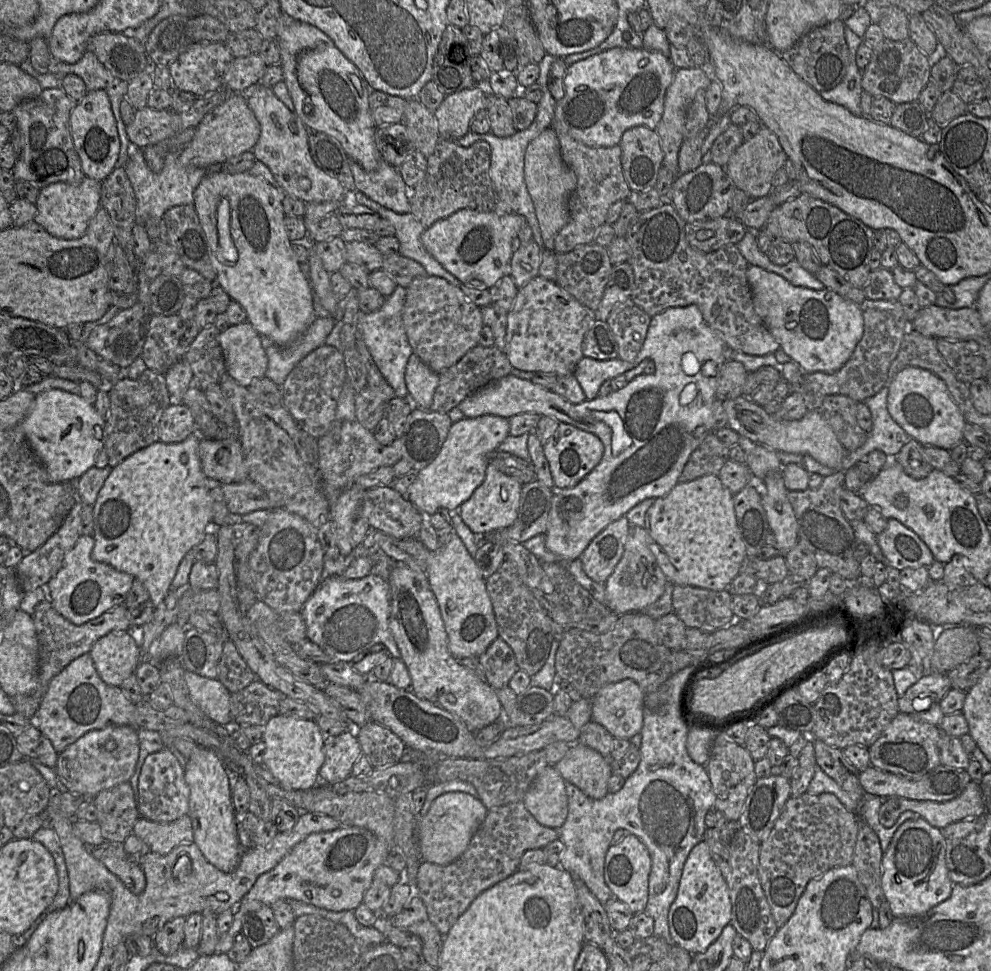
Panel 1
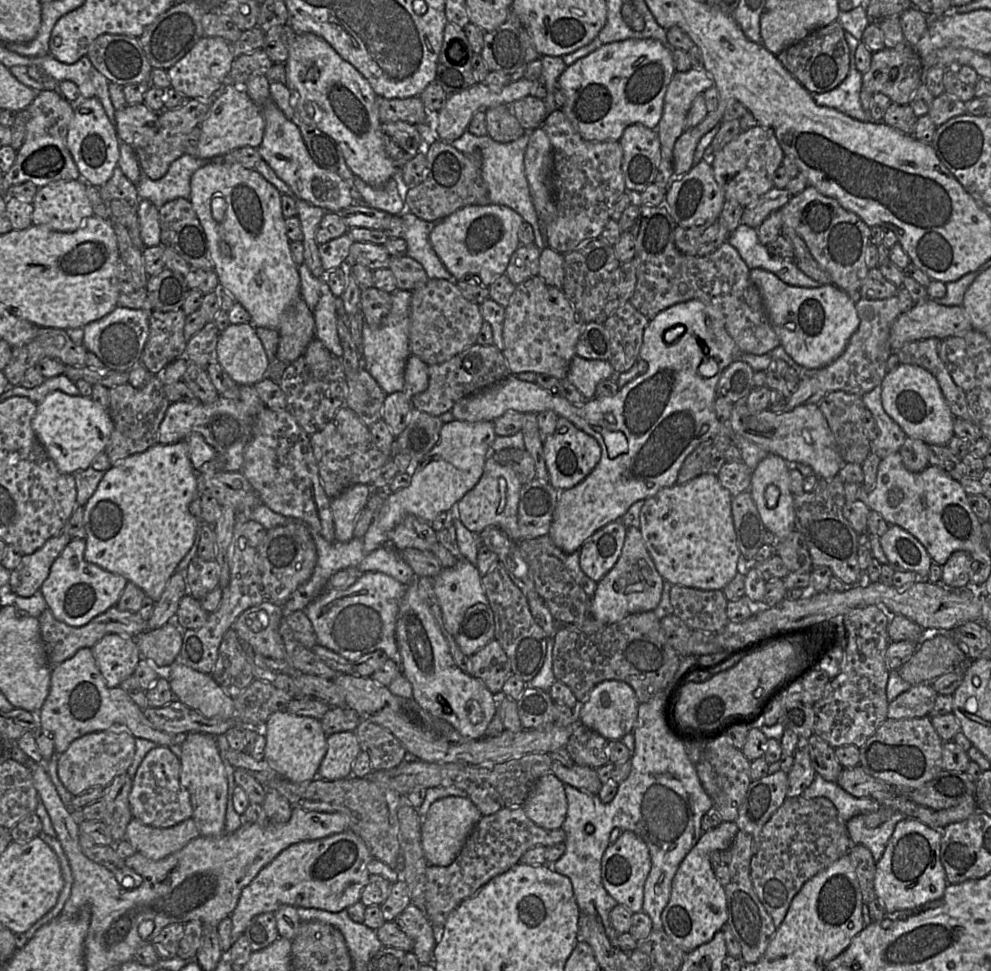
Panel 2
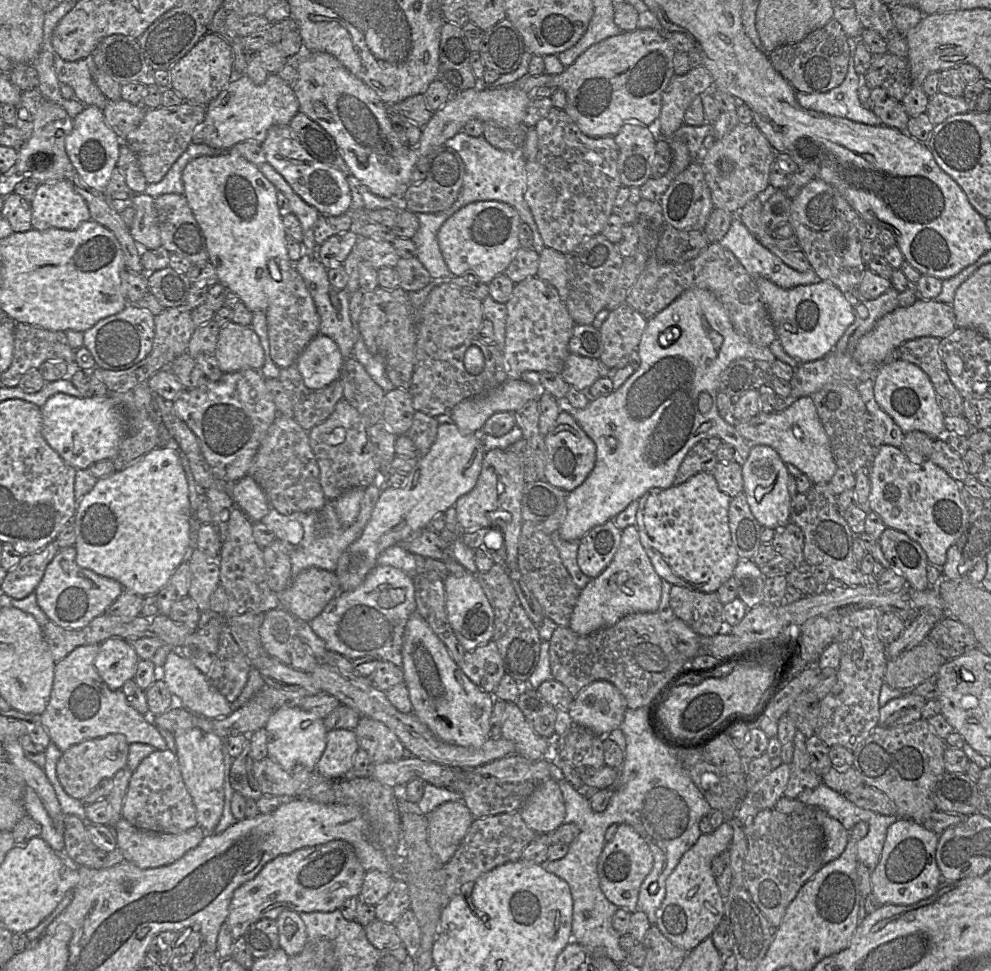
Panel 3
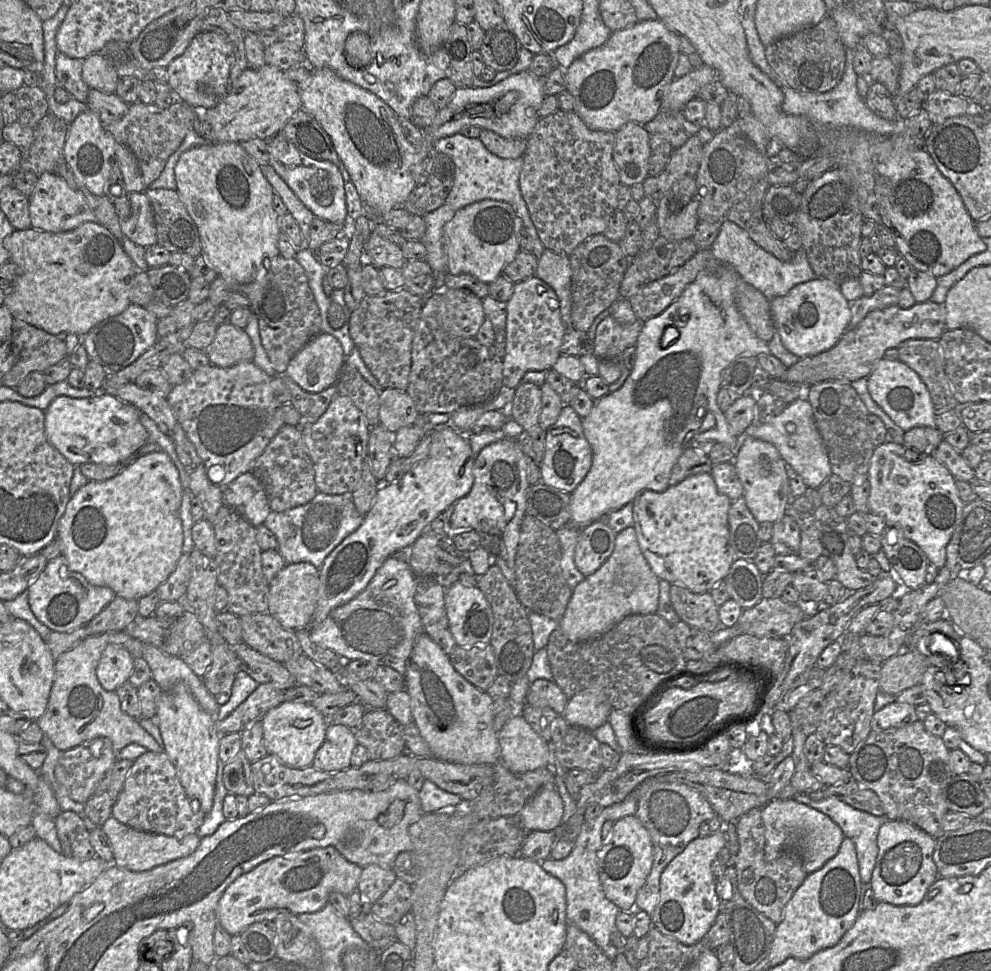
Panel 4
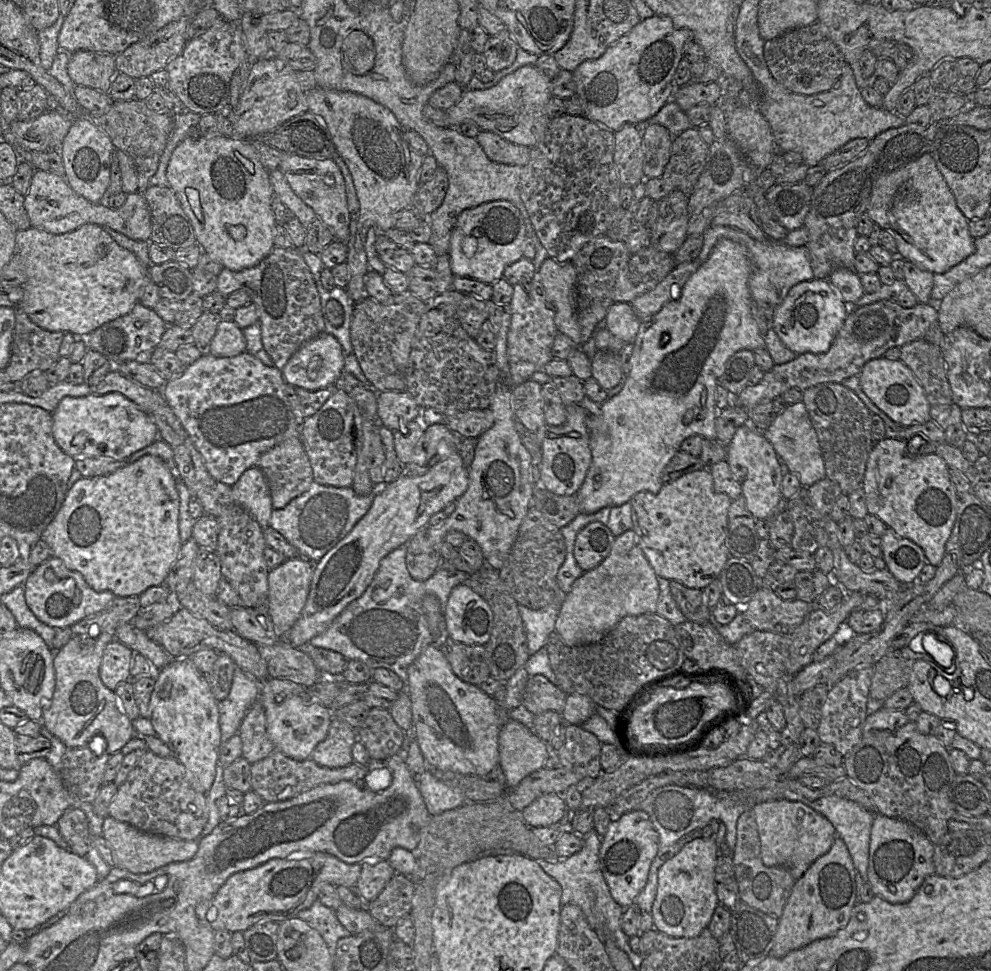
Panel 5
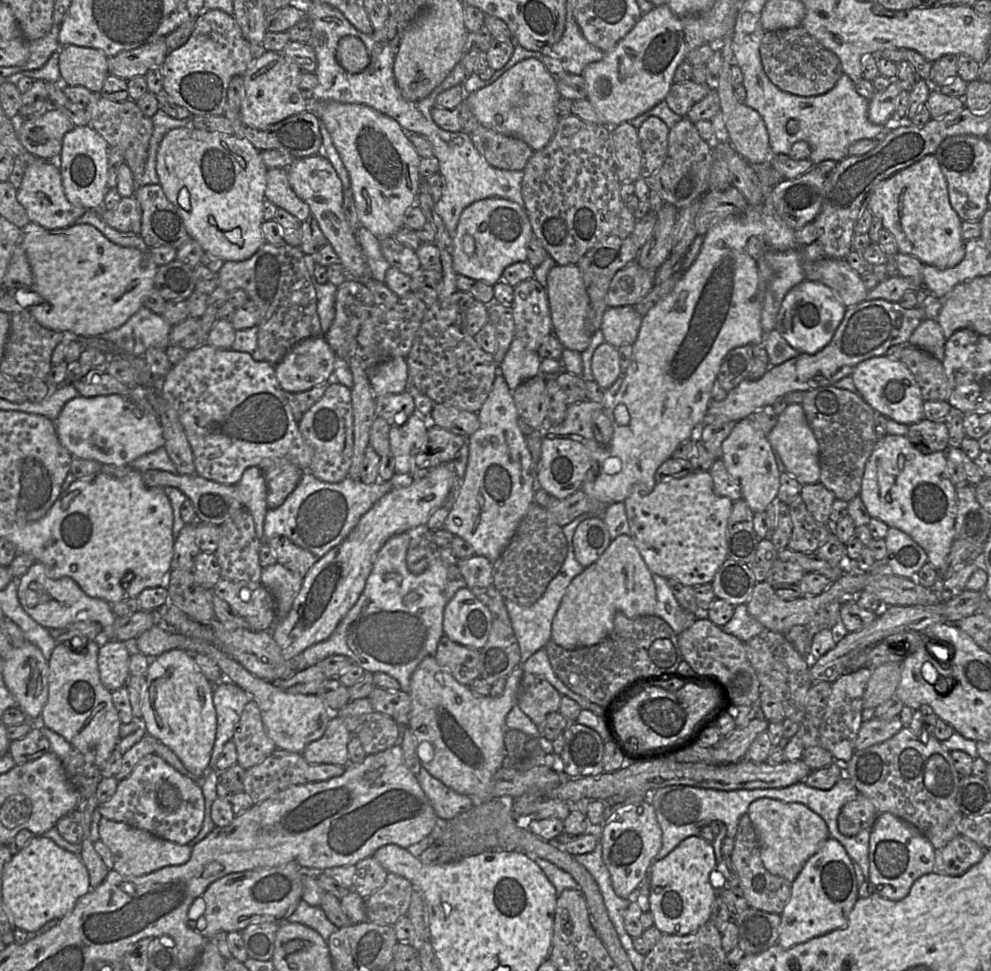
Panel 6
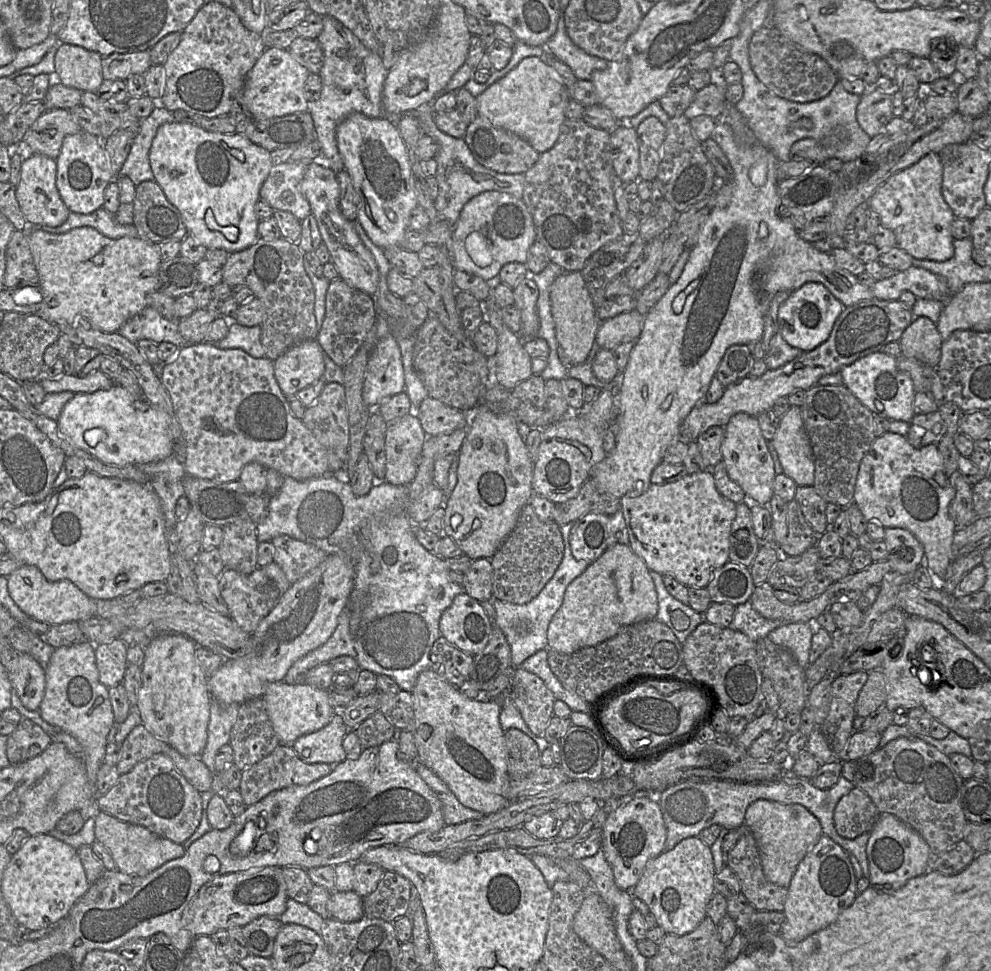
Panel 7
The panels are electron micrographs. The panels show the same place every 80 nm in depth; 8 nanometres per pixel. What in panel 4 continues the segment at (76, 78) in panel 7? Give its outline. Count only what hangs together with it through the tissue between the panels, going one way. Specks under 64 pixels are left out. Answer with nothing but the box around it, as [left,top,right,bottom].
[82,53,120,93]

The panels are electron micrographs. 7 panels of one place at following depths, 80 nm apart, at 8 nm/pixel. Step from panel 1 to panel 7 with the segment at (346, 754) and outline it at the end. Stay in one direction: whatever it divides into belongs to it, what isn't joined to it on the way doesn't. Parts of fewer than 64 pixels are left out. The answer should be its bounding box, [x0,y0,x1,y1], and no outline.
[291,713,348,765]

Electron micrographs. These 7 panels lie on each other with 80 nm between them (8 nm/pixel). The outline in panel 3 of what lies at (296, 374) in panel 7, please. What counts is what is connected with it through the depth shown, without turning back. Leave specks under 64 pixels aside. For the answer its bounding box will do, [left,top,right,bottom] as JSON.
[295,334,345,390]

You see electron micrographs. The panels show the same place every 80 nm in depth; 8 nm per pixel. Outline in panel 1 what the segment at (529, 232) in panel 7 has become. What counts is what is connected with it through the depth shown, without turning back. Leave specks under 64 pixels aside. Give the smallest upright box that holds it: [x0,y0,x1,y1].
[421,209,524,289]

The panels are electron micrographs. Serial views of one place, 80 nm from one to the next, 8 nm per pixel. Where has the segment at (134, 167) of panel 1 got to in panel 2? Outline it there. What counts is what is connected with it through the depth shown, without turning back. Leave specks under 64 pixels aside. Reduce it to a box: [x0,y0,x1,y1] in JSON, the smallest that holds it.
[135,153,225,209]

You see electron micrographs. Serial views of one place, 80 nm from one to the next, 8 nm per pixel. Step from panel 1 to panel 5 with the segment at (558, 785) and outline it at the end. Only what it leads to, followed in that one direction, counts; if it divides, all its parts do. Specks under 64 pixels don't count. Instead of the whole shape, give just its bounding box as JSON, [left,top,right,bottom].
[523,794,568,828]

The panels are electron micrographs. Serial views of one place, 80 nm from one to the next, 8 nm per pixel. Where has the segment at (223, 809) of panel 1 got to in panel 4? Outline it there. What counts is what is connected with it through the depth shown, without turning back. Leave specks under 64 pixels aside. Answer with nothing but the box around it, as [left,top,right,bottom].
[156,681,221,814]

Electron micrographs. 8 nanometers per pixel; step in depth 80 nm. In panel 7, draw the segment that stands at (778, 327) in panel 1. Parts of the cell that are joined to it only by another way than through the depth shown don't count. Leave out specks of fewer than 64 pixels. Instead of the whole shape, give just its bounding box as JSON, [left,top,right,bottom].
[778,282,845,352]

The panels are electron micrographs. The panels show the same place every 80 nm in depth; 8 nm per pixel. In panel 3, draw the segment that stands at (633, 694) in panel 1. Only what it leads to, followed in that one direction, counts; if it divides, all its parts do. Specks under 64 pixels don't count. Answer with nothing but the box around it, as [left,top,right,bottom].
[568,680,627,737]

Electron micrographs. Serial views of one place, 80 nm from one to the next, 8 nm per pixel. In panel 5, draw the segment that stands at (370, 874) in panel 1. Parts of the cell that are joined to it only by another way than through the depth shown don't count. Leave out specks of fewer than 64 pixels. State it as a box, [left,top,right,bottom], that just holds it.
[210,852,361,933]

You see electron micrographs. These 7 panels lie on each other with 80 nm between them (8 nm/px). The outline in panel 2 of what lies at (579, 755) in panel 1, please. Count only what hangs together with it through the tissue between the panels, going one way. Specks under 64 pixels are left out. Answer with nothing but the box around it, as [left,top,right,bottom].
[551,761,603,795]

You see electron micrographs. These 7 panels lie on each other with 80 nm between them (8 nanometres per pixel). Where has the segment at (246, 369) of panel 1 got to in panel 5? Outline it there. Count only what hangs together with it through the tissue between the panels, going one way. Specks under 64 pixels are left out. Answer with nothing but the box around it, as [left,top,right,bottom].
[203,321,246,357]

